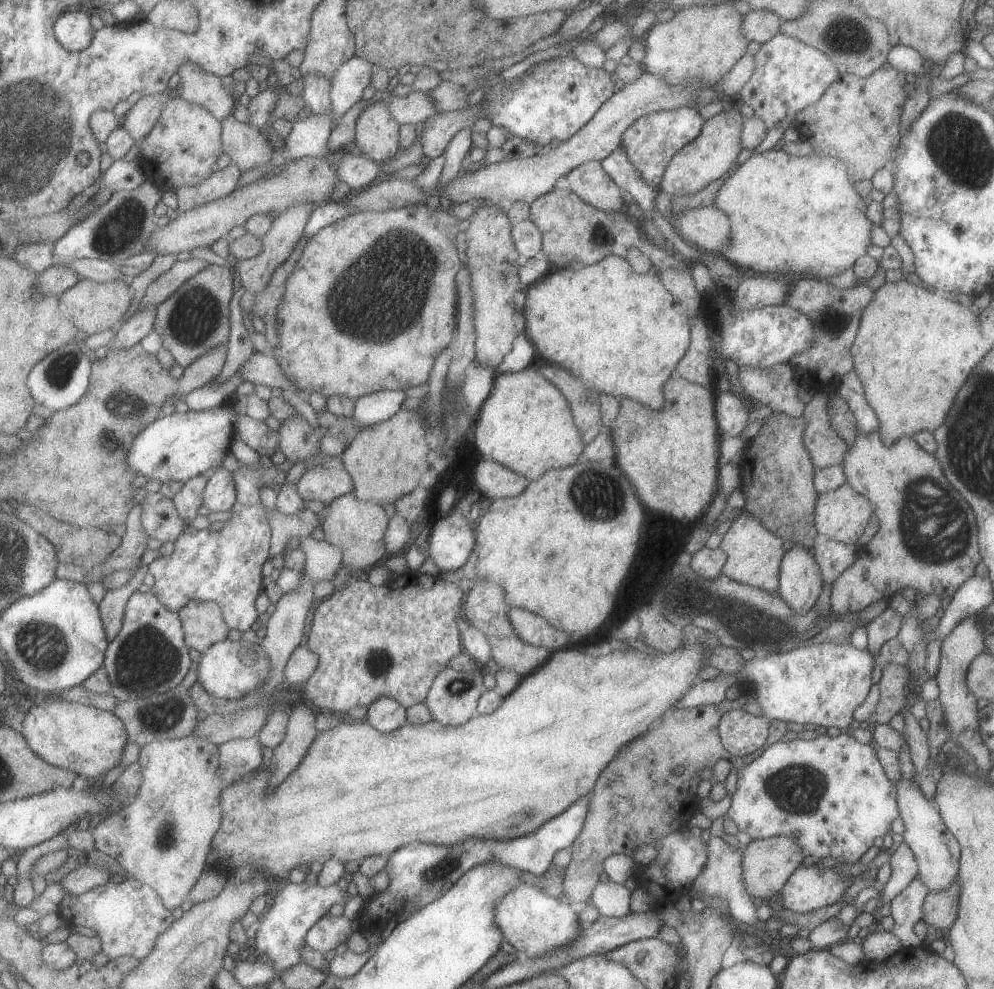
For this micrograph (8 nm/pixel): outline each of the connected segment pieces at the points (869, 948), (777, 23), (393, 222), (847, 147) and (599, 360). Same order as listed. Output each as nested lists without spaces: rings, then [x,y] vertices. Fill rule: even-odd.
[[[876,926],[861,942],[867,961],[885,962],[904,949],[901,941],[890,932]]]
[[[753,10],[742,16],[740,32],[749,43],[757,42],[762,45],[780,33],[782,22],[782,18],[774,12]]]
[[[414,204],[400,210],[388,210],[384,212],[358,212],[349,215],[338,222],[321,229],[318,234],[308,240],[309,244],[304,250],[304,256],[298,262],[296,272],[290,276],[286,284],[286,296],[280,306],[280,337],[279,343],[272,353],[284,374],[294,382],[294,386],[302,388],[305,394],[311,396],[316,393],[324,394],[326,398],[334,396],[350,396],[358,400],[367,395],[378,394],[384,390],[408,390],[420,384],[426,384],[432,378],[436,360],[440,354],[450,347],[458,329],[458,274],[464,268],[460,254],[458,254],[458,234],[468,228],[468,220],[460,220],[452,210],[432,210],[428,204]]]
[[[888,62],[868,77],[842,73],[814,106],[796,114],[794,126],[817,156],[842,160],[853,185],[872,179],[896,155],[906,82],[905,74]]]
[[[610,255],[602,261],[596,262],[596,264],[582,266],[582,268],[560,269],[558,272],[554,272],[552,276],[544,278],[542,282],[534,284],[528,292],[530,294],[530,300],[528,300],[527,303],[528,310],[524,313],[524,332],[527,334],[528,339],[538,346],[538,352],[540,352],[544,358],[548,358],[550,362],[560,364],[568,368],[568,370],[572,370],[578,379],[582,381],[586,380],[586,382],[594,384],[595,387],[600,388],[600,390],[606,392],[606,394],[628,396],[628,398],[634,398],[634,400],[642,402],[642,405],[646,406],[646,408],[662,410],[666,402],[664,386],[670,379],[670,374],[674,372],[676,364],[680,362],[682,356],[686,354],[686,350],[690,347],[692,319],[687,315],[677,295],[673,295],[662,285],[659,272],[653,269],[650,270],[650,272],[646,272],[646,274],[637,274],[636,271],[630,268],[630,264],[626,262],[626,259]]]

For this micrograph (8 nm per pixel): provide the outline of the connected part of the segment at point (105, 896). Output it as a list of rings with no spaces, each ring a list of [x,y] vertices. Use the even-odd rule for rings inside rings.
[[[127,878],[121,883],[112,882],[74,897],[74,916],[69,924],[94,929],[104,942],[104,954],[110,959],[130,956],[142,961],[148,958],[150,952],[154,952],[158,938],[177,922],[174,912],[166,906],[162,896],[152,886],[138,879]]]

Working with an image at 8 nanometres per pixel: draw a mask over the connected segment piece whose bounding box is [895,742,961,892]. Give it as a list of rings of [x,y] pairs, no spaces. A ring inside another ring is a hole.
[[[906,742],[902,746],[902,750],[900,750],[899,758],[902,774],[900,774],[900,780],[895,782],[895,786],[899,814],[905,825],[903,842],[909,847],[910,852],[914,854],[918,869],[916,878],[922,880],[922,884],[928,888],[929,892],[942,892],[942,890],[946,892],[946,888],[950,888],[950,884],[958,878],[961,858],[960,844],[947,830],[935,802],[928,800],[922,794],[918,781],[914,778],[914,772],[917,769],[911,760],[910,748],[908,748]]]

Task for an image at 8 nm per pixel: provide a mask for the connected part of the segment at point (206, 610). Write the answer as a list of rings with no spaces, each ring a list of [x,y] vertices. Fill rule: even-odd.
[[[190,601],[180,615],[185,624],[187,643],[200,653],[204,654],[214,644],[228,640],[231,628],[220,602]]]

